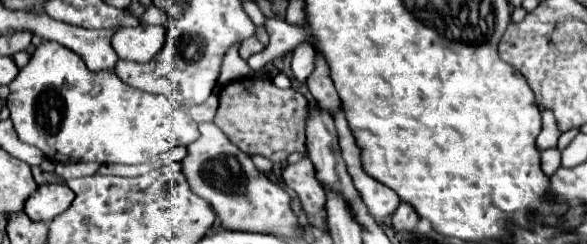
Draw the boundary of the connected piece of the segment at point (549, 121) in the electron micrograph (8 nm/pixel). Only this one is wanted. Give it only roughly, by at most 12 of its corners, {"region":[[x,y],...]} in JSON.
{"region":[[542,111],[542,131],[536,137],[538,149],[554,147],[560,137],[552,111]]}

